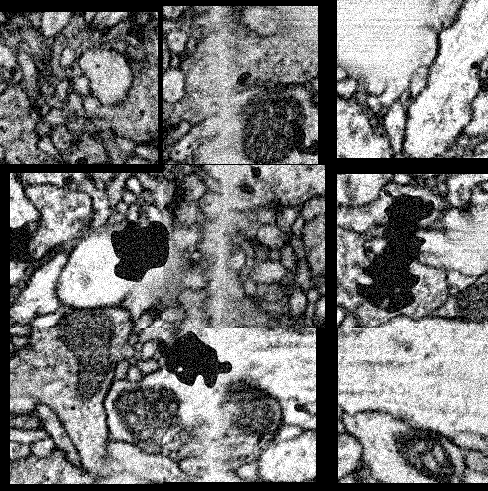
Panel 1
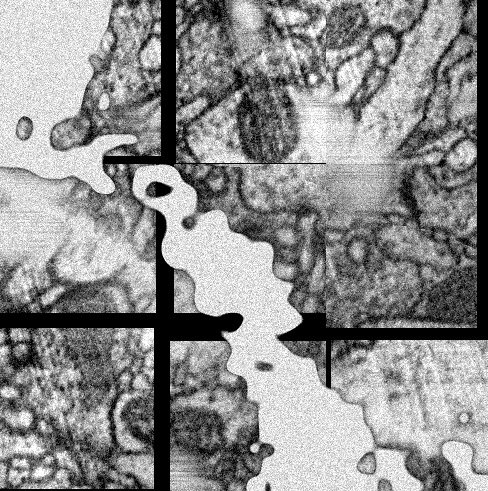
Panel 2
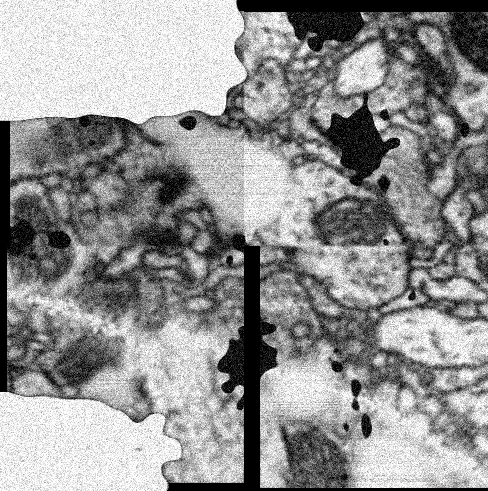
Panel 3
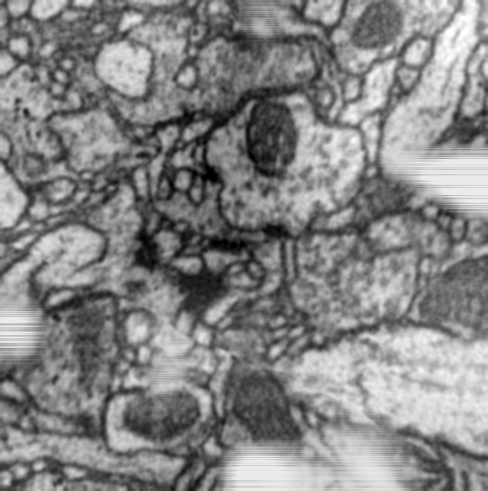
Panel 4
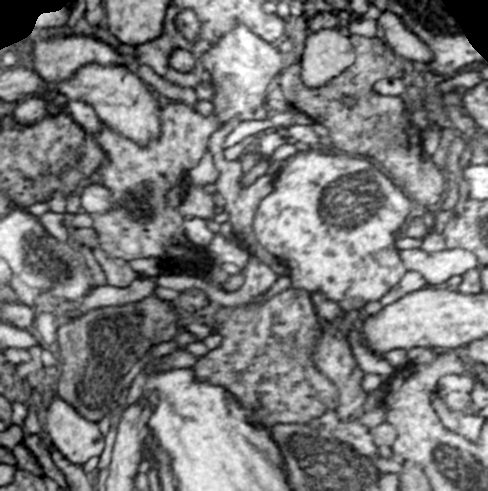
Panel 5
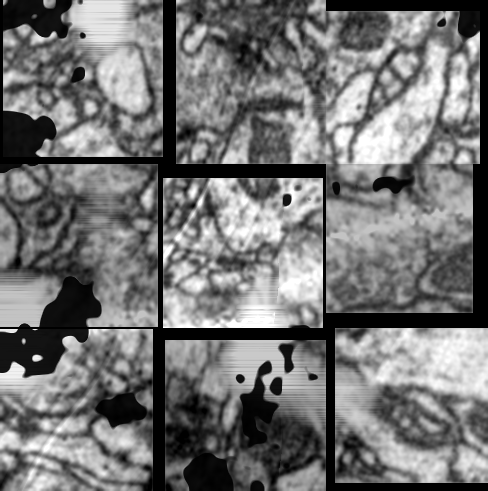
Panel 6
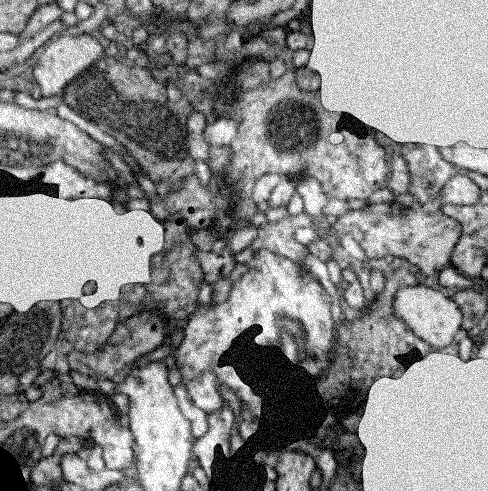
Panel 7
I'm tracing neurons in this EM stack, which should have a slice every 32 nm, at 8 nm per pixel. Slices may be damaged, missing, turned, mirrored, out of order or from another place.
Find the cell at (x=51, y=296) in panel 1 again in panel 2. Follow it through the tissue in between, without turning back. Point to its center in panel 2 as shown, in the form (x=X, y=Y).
(x=34, y=275)

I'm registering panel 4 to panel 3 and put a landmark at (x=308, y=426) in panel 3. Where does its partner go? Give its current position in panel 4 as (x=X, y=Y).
(x=421, y=292)

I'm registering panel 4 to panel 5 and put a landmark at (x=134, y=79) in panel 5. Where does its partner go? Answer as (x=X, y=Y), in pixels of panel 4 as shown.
(x=48, y=235)

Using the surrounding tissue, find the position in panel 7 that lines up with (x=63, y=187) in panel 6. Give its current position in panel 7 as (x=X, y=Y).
(x=426, y=211)

